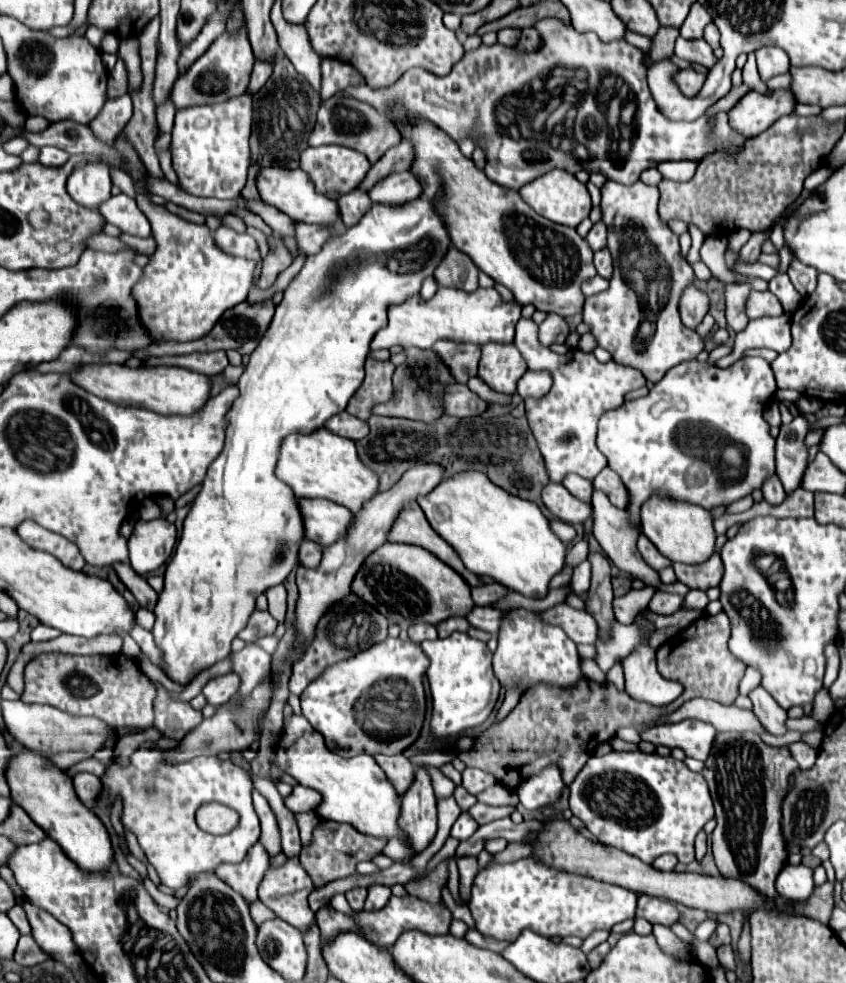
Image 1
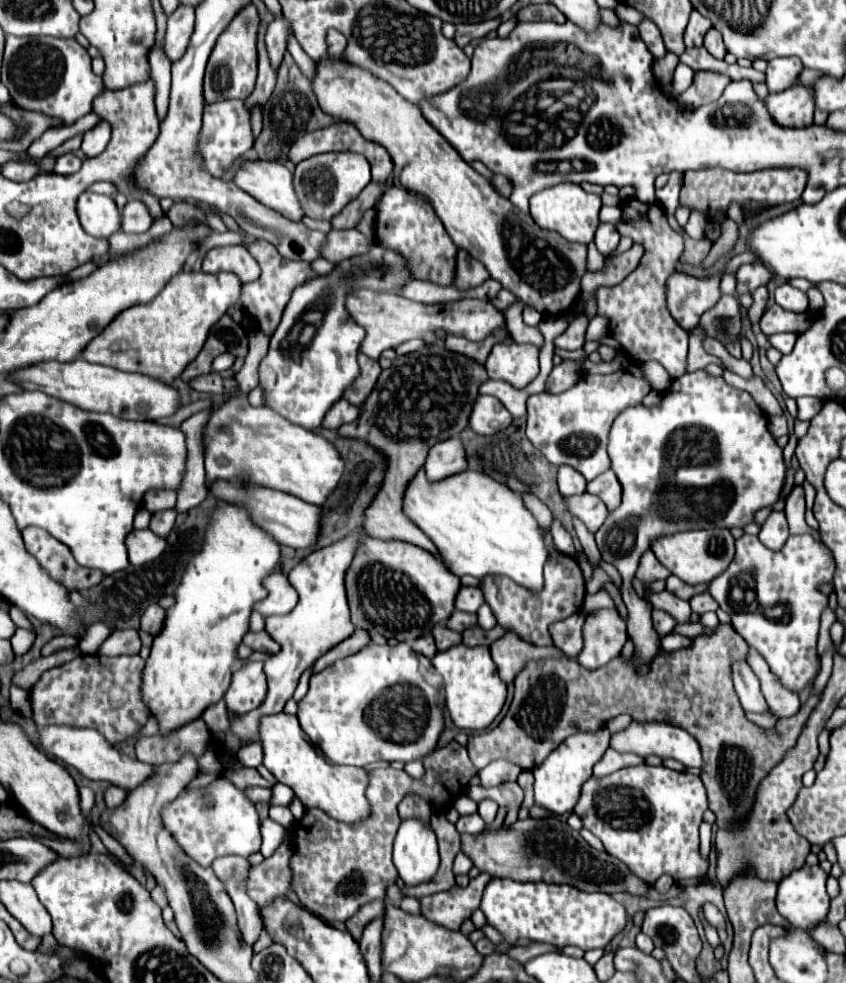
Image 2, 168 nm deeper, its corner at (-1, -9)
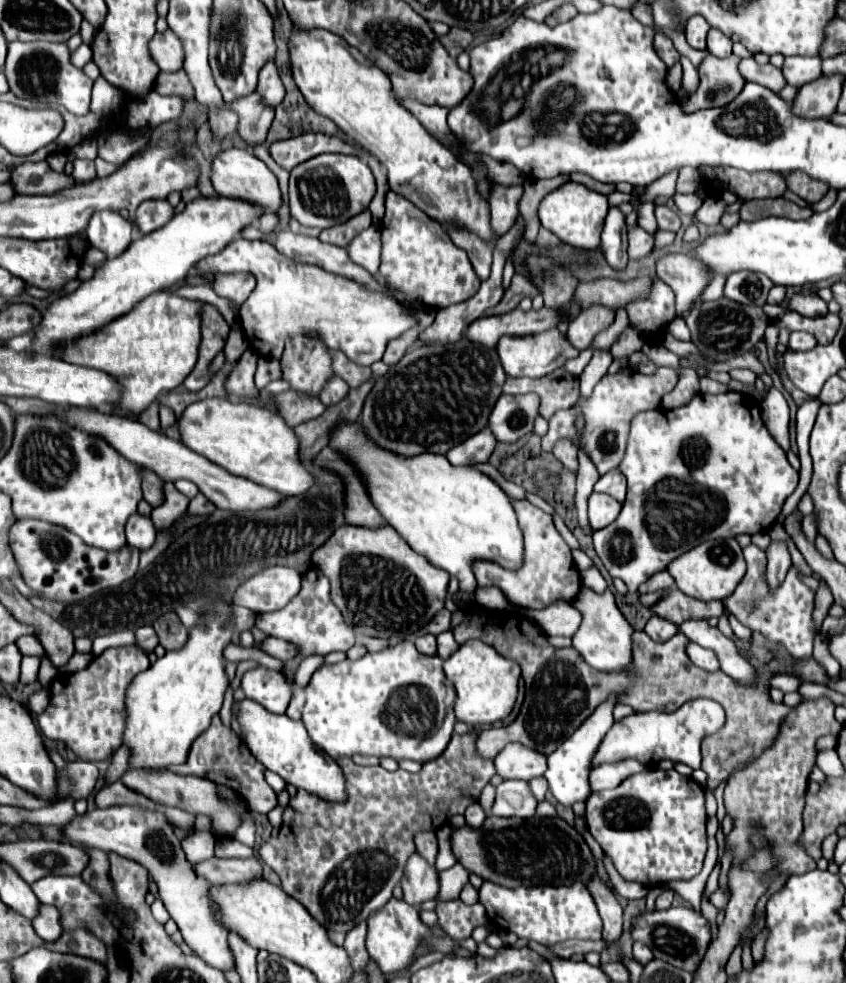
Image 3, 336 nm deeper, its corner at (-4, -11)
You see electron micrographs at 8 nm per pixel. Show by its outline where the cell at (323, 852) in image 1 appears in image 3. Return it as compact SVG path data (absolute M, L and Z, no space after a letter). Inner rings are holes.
M476 730L464 736L454 734L446 750L438 758L426 762L418 774L406 770L388 772L382 766L356 766L350 758L340 758L338 764L346 774L348 800L344 804L330 804L322 802L322 798L314 798L314 794L306 794L306 790L298 790L296 798L290 798L286 806L278 838L270 838L260 846L264 864L272 866L280 876L282 890L298 900L326 930L348 932L392 898L394 886L402 880L406 858L414 852L414 830L436 830L448 824L454 814L464 814L496 774L492 762L478 758L474 738Z

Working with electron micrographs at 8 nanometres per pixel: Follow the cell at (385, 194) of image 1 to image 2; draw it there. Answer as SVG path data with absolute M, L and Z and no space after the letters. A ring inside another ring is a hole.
M397 186L387 188L377 210L375 234L377 234L375 240L381 242L383 248L395 248L395 252L411 260L411 278L429 280L439 286L453 286L457 248L425 200L421 200L419 196L415 196L405 188Z

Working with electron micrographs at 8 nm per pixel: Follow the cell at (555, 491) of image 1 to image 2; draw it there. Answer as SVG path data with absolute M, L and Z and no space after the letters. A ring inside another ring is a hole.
M589 492L565 498L565 504L567 504L567 508L573 516L579 516L585 522L589 532L597 532L599 526L609 516L607 506L603 504L603 500L599 500L599 496L593 496Z

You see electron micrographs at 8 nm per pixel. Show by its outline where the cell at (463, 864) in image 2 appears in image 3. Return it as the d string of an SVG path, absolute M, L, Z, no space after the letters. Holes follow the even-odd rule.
M456 862L450 870L440 872L438 876L440 876L440 898L444 900L444 898L456 898L460 894L460 890L468 882L470 872L460 862Z

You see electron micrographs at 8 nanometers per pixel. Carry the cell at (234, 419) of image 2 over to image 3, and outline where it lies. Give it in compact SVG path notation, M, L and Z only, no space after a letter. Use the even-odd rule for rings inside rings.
M208 398L190 404L178 420L182 442L210 462L222 466L234 476L250 478L256 484L278 490L286 496L306 494L316 478L300 458L300 438L286 420L268 408L248 406L222 398Z

